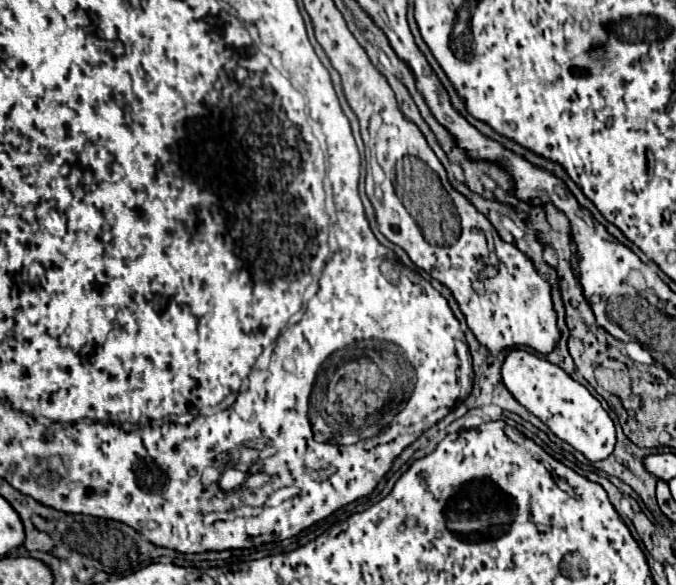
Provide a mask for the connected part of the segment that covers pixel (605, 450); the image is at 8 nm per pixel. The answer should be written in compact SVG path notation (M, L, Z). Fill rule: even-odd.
M511 351L503 363L503 383L511 395L539 417L559 439L573 445L589 461L601 461L613 453L615 425L587 387L573 381L561 367L549 363L545 357L535 357L527 351Z

